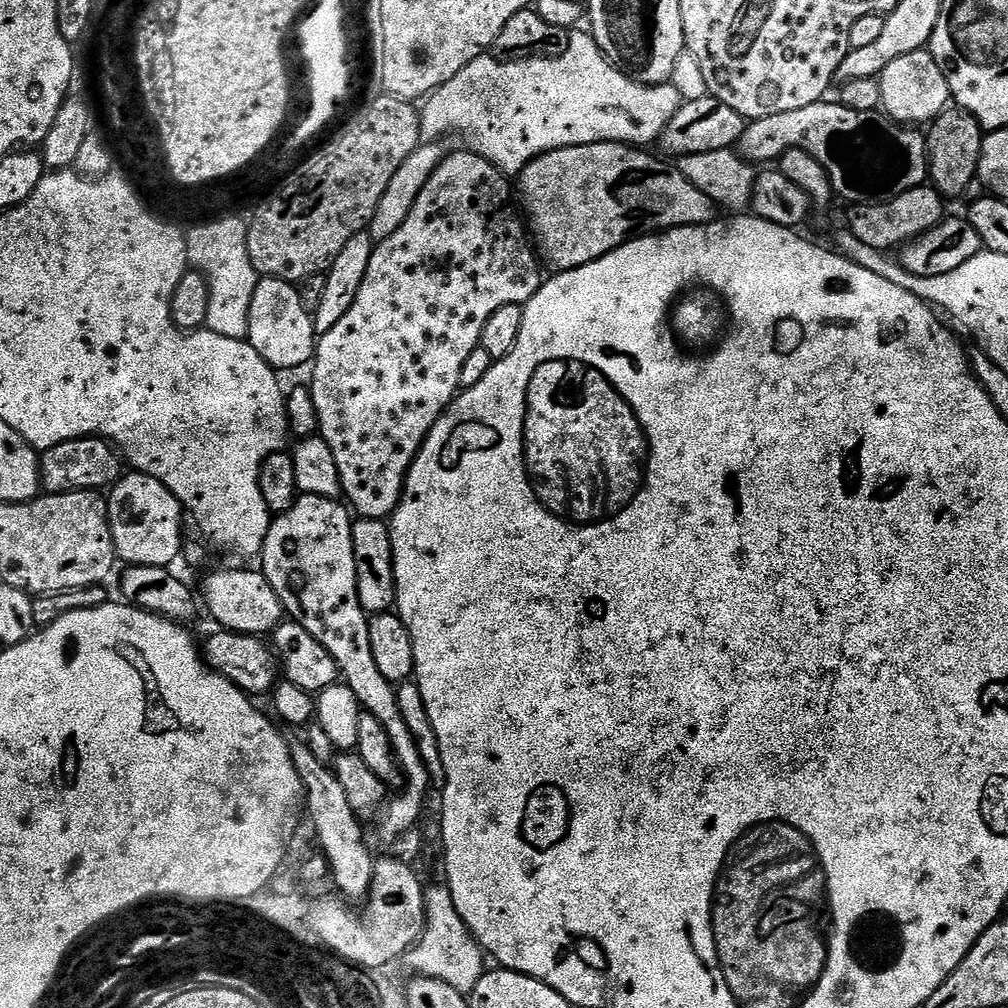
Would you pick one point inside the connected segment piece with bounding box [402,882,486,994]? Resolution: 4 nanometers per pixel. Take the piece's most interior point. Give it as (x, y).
(447, 952)

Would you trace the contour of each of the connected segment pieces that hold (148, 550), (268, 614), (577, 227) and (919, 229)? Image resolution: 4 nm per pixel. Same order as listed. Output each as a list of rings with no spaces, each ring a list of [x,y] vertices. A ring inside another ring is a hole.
[[[135,470],[129,471],[112,485],[106,499],[116,555],[125,565],[159,568],[175,565],[176,556],[178,560],[186,540],[186,513],[178,498],[174,498],[174,494],[170,494],[170,490],[166,490],[158,478],[150,478]]]
[[[216,570],[204,580],[202,594],[206,606],[221,629],[248,635],[271,635],[285,617],[277,592],[257,570]]]
[[[587,144],[586,146],[570,146],[562,150],[547,152],[541,156],[537,156],[535,160],[531,160],[525,166],[523,172],[518,177],[518,183],[520,183],[520,188],[518,184],[518,200],[522,205],[522,212],[526,217],[527,227],[534,237],[534,244],[538,249],[539,259],[545,265],[548,263],[552,267],[552,270],[556,272],[569,272],[578,266],[586,266],[590,262],[602,258],[606,253],[613,252],[616,248],[622,247],[623,244],[627,244],[630,240],[635,240],[638,236],[656,234],[661,230],[667,230],[669,228],[689,228],[695,224],[711,223],[712,216],[710,216],[710,210],[712,210],[712,203],[709,197],[706,194],[702,194],[702,190],[695,188],[681,174],[679,167],[672,165],[671,168],[670,165],[663,164],[658,157],[651,156],[648,152],[651,151],[641,150],[639,147],[626,144]]]
[[[921,186],[914,190],[906,190],[898,198],[881,204],[866,204],[855,209],[850,224],[851,232],[866,246],[874,246],[881,250],[896,250],[901,246],[916,240],[923,232],[930,231],[945,219],[946,200],[936,188]],[[893,248],[893,249],[892,249]]]

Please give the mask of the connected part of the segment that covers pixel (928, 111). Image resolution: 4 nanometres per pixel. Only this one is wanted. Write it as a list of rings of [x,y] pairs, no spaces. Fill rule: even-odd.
[[[927,50],[902,54],[902,58],[890,62],[890,66],[886,66],[886,70],[880,72],[878,79],[882,90],[880,102],[883,111],[902,124],[927,125],[949,107],[948,83],[938,62]]]

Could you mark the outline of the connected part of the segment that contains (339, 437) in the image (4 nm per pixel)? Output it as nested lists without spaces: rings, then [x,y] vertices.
[[[471,150],[463,151],[456,152],[453,156],[452,153],[445,155],[444,161],[434,170],[434,174],[430,174],[426,186],[422,186],[422,194],[418,194],[410,214],[406,214],[406,222],[402,222],[402,226],[398,226],[398,230],[390,234],[390,238],[379,241],[373,247],[370,266],[366,266],[366,278],[362,278],[362,286],[358,290],[358,298],[354,298],[354,306],[346,310],[346,318],[338,321],[338,326],[334,326],[334,330],[323,333],[316,341],[310,387],[314,406],[318,410],[318,435],[324,440],[327,455],[334,458],[334,466],[340,475],[341,493],[345,497],[348,495],[347,503],[353,509],[356,507],[360,511],[359,515],[366,520],[384,520],[396,511],[400,504],[400,496],[404,492],[404,481],[408,479],[408,470],[416,461],[420,447],[423,446],[432,427],[440,421],[440,417],[461,391],[462,365],[466,358],[470,358],[470,354],[474,354],[474,350],[480,347],[482,330],[490,314],[502,310],[502,306],[527,304],[534,298],[542,283],[541,265],[530,243],[525,221],[514,203],[514,188],[513,185],[512,188],[508,185],[511,184],[509,177],[498,171],[486,158],[477,156]]]

